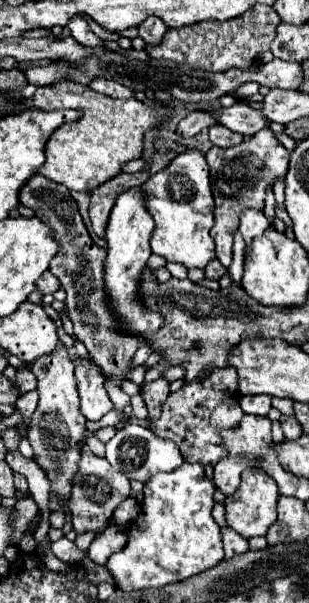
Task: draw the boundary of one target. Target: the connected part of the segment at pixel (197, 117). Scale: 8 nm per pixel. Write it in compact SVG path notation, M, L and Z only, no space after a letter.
M194 110L194 112L190 112L180 124L178 124L178 136L182 136L182 138L192 138L192 136L196 136L202 128L210 128L212 124L216 126L216 118L214 118L216 114L212 112L202 112L202 110Z

